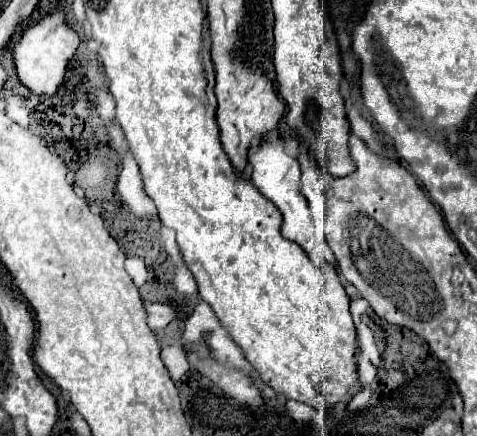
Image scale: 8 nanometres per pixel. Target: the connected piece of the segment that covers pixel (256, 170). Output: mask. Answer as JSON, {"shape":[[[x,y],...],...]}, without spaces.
{"shape":[[[264,136],[258,146],[254,144],[252,150],[248,150],[248,166],[250,166],[250,178],[254,186],[280,208],[284,224],[282,224],[282,234],[294,242],[298,242],[306,252],[314,246],[312,240],[312,218],[310,218],[310,208],[306,198],[302,196],[302,182],[300,182],[300,164],[296,158],[288,156],[284,150],[284,144],[278,136]]]}

